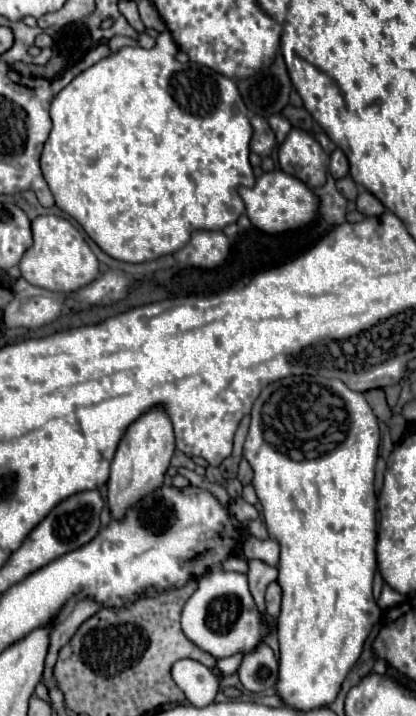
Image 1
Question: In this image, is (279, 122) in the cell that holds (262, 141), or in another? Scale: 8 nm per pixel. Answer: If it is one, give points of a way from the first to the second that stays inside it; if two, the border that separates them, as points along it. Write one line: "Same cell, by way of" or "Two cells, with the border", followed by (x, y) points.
Two cells, with the border (268, 120), (272, 131), (274, 131), (275, 133), (277, 145)

